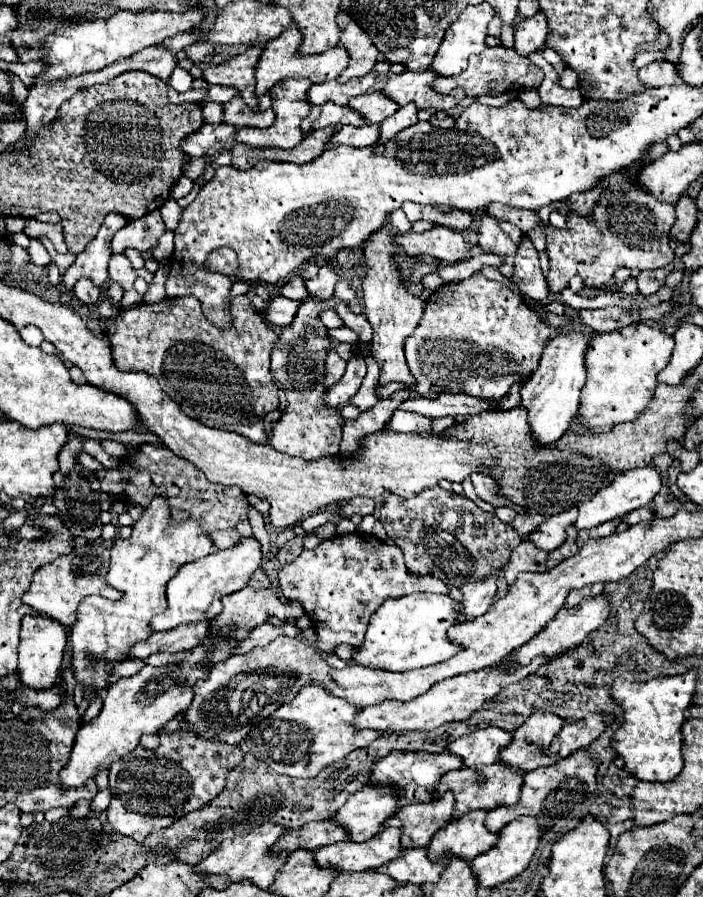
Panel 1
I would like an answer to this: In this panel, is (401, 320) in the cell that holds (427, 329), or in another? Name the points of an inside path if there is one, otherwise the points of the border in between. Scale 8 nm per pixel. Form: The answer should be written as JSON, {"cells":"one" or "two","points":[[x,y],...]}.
{"cells":"two","points":[[414,382],[414,377],[411,375],[406,362],[404,344],[407,337],[412,335],[417,325],[419,325],[426,300]]}

